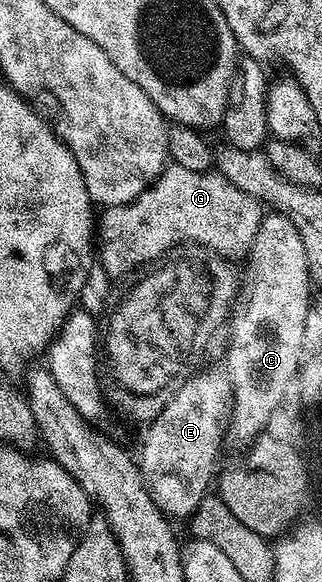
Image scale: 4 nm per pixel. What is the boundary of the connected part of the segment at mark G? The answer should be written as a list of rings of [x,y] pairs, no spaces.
[[[169,163],[158,179],[145,192],[138,194],[136,200],[104,208],[101,213],[98,216],[98,264],[106,270],[108,276],[119,278],[130,275],[135,268],[143,269],[159,261],[172,249],[185,244],[198,244],[225,258],[247,257],[252,251],[252,243],[260,224],[264,221],[266,208],[261,201],[238,190],[238,186],[221,176],[219,171],[186,170],[183,166]]]

